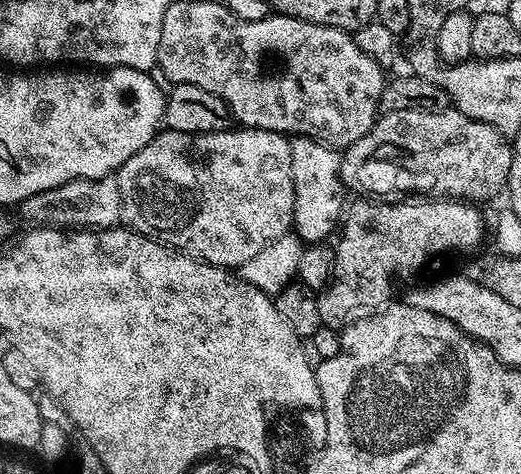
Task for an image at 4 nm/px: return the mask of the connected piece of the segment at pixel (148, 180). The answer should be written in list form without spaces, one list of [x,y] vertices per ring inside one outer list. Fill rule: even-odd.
[[[164,128],[142,152],[134,152],[120,166],[115,179],[120,189],[120,222],[127,229],[212,266],[243,268],[262,248],[293,229],[290,141],[272,130],[233,128],[213,134],[187,134]]]

